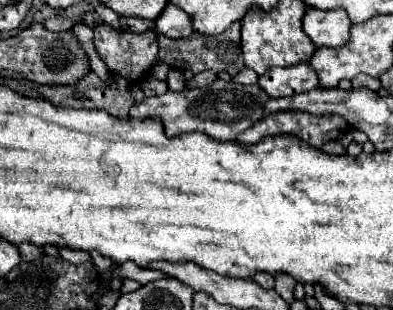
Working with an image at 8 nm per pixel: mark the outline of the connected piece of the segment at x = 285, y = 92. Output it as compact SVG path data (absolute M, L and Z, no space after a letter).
M302 61L294 67L274 67L258 79L260 87L270 97L288 97L318 87L318 73L310 67L310 61Z

